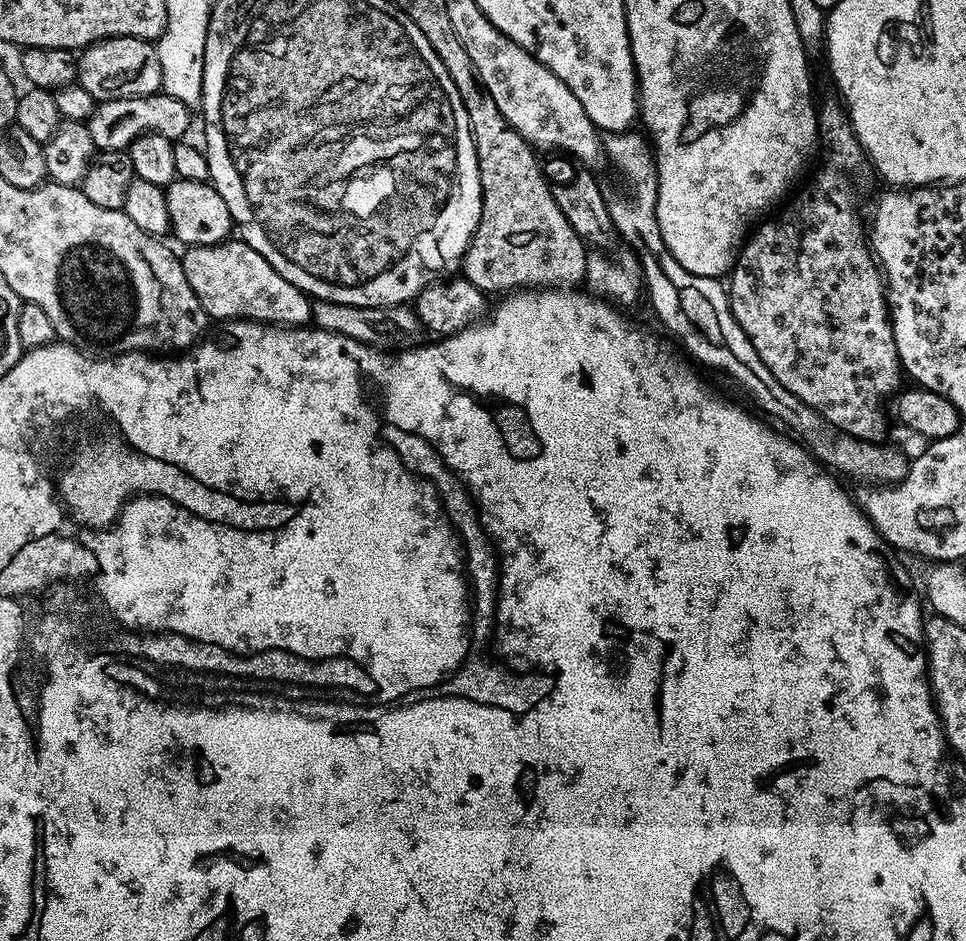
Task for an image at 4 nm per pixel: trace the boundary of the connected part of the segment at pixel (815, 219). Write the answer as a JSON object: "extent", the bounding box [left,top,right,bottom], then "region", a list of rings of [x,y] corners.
{"extent":[727,99,902,442],"region":[[[835,99],[833,100],[826,101],[824,105],[821,103],[818,108],[818,123],[820,125],[818,140],[822,145],[822,156],[824,152],[824,165],[821,166],[820,173],[817,174],[816,181],[812,184],[812,189],[802,189],[797,200],[789,199],[779,209],[780,216],[773,215],[771,218],[765,219],[744,241],[739,249],[736,262],[730,269],[732,284],[727,285],[728,300],[732,303],[732,317],[738,322],[738,326],[744,331],[746,338],[750,338],[750,342],[754,342],[754,350],[758,350],[758,358],[762,358],[762,362],[766,362],[770,374],[774,374],[774,378],[778,378],[778,382],[782,382],[782,386],[786,386],[786,390],[790,390],[790,394],[794,394],[799,400],[806,402],[806,406],[810,406],[812,412],[817,412],[819,416],[826,418],[826,422],[834,425],[839,432],[850,434],[855,440],[880,442],[883,441],[884,431],[888,428],[888,420],[884,417],[884,404],[880,400],[886,399],[887,396],[889,398],[895,397],[901,391],[902,369],[896,343],[892,337],[892,318],[888,314],[888,293],[884,278],[879,264],[876,263],[876,257],[872,255],[865,225],[860,225],[860,216],[856,213],[856,179],[864,171],[869,171],[870,164],[854,134],[852,123],[848,121],[848,113]]]}

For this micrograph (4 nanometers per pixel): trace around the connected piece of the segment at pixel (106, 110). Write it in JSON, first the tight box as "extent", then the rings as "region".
{"extent":[86,90,194,153],"region":[[[161,90],[155,92],[153,96],[99,101],[86,123],[97,153],[123,152],[148,132],[162,134],[173,142],[183,141],[187,137],[184,135],[187,134],[188,127],[192,124],[192,116],[194,116],[193,109],[178,102],[178,98],[170,98]]]}

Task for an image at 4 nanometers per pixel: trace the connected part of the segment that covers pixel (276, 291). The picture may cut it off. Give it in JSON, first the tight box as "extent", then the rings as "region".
{"extent":[180,238,312,326],"region":[[[239,238],[223,240],[221,244],[210,246],[188,246],[180,256],[182,274],[186,274],[186,282],[190,282],[190,290],[202,302],[202,310],[213,320],[227,322],[230,320],[255,320],[257,324],[274,324],[277,326],[304,326],[312,318],[312,300],[298,286],[286,282],[258,250],[254,250]]]}

